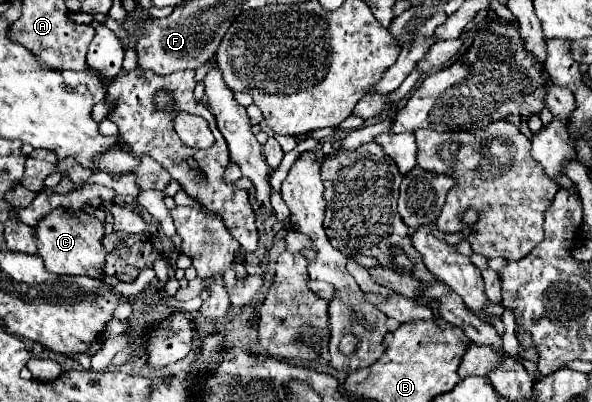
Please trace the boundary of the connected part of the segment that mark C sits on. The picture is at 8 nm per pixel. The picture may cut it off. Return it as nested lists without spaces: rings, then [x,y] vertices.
[[[58,208],[46,214],[38,220],[34,226],[34,238],[38,246],[38,256],[44,260],[44,266],[48,272],[54,274],[84,274],[92,278],[100,278],[104,268],[106,250],[102,246],[104,236],[104,224],[94,216],[86,214],[82,210],[70,210],[70,208]]]

